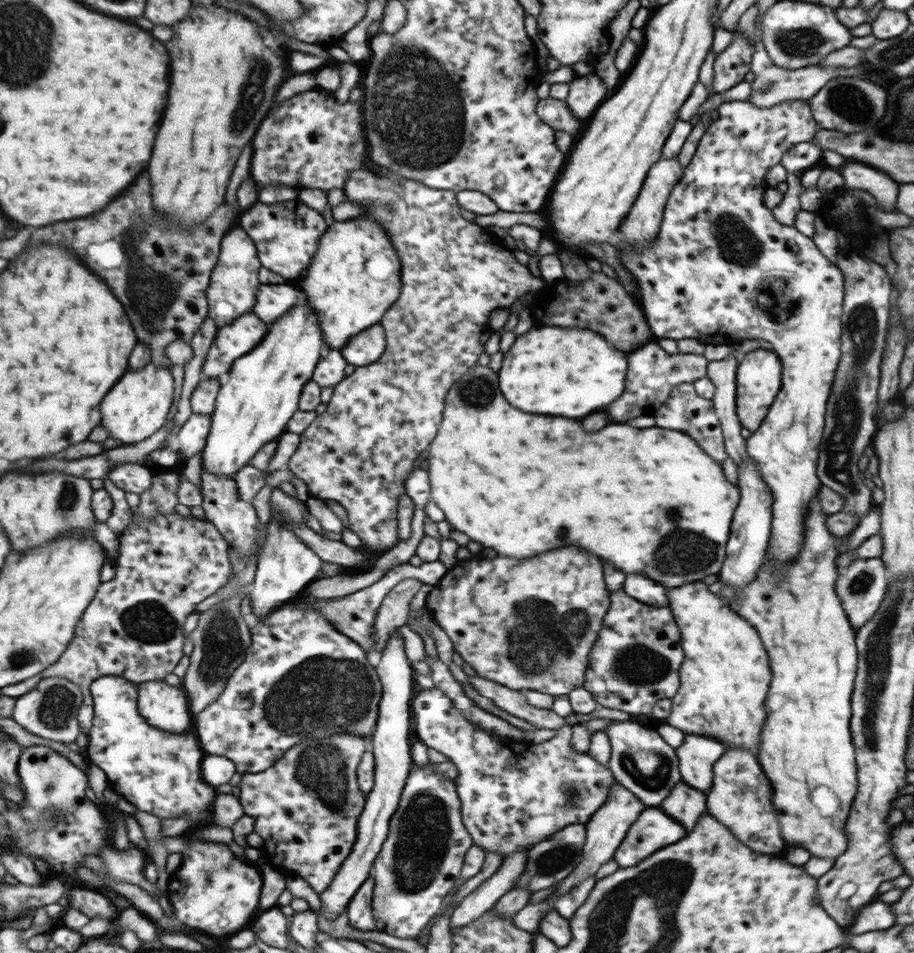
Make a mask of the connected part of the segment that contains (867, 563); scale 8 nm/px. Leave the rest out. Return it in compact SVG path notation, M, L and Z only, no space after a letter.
M867 558L855 560L850 566L840 571L837 580L837 592L841 597L842 604L845 606L845 612L848 614L850 624L854 628L862 628L868 623L878 608L885 600L885 593L888 591L889 575L888 570L881 558Z

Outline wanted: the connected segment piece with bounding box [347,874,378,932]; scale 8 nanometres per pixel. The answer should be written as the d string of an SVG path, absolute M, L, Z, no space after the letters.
M371 874L365 880L365 884L357 891L357 894L354 895L353 902L350 903L347 912L354 930L362 930L362 932L378 931L374 911L372 911L373 890L374 878L372 878Z

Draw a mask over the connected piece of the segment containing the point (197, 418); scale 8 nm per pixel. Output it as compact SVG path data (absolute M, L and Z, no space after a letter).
M194 413L188 423L182 427L178 437L178 449L186 459L198 456L207 447L213 427L213 415Z

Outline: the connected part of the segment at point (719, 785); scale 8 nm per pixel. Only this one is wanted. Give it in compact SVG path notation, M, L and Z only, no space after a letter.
M732 748L725 753L726 756L721 756L722 764L718 764L718 776L713 776L714 788L706 792L708 812L754 852L778 854L784 840L780 836L780 823L772 804L774 790L769 778L764 776L762 766L748 748Z

